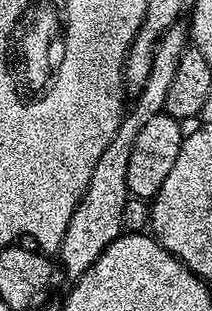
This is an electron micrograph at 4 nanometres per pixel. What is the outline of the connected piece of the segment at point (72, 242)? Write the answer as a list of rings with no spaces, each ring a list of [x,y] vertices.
[[[173,24],[161,36],[161,41],[155,51],[155,63],[151,63],[151,75],[147,75],[147,83],[141,88],[140,93],[136,94],[135,101],[137,101],[137,105],[131,106],[130,109],[128,106],[127,112],[122,116],[121,126],[117,129],[117,134],[107,143],[103,155],[99,155],[99,159],[91,171],[91,179],[87,183],[85,190],[81,193],[79,203],[71,215],[71,221],[67,223],[67,231],[63,235],[63,243],[59,250],[59,258],[61,257],[63,268],[77,269],[76,271],[89,269],[106,246],[111,244],[115,238],[121,236],[123,232],[123,226],[121,224],[125,221],[125,200],[130,200],[131,197],[129,188],[127,187],[127,159],[131,159],[133,140],[135,139],[135,135],[139,135],[139,131],[143,131],[143,123],[147,123],[147,119],[151,119],[155,114],[164,110],[167,87],[171,85],[171,79],[175,77],[175,67],[179,67],[179,59],[185,54],[186,48],[187,29],[184,24]]]

